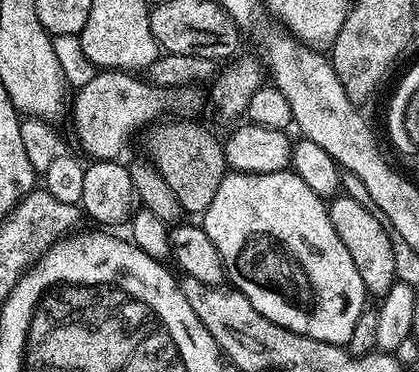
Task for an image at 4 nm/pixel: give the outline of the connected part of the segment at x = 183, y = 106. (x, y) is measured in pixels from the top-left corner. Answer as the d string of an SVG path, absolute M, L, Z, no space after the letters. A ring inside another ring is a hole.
M97 70L96 76L86 85L82 85L75 92L76 100L71 100L70 115L72 111L72 131L76 134L76 143L89 156L89 160L97 159L116 159L124 151L124 146L135 137L136 131L143 129L147 123L152 123L159 117L160 113L166 108L174 105L182 117L196 117L200 111L200 106L205 106L206 99L200 95L195 86L178 87L173 93L165 93L163 88L145 81L143 78L127 71L106 71Z

